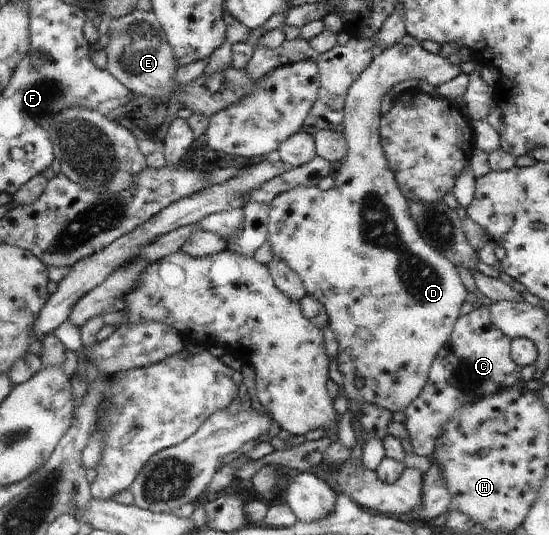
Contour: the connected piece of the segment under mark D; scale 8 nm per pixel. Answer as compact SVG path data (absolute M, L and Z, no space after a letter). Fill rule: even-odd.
M405 36L395 47L374 56L374 61L351 86L344 108L344 134L348 143L347 157L337 165L333 175L335 184L329 190L317 186L298 187L285 192L270 203L268 240L274 249L274 257L284 259L300 276L308 295L317 298L327 310L330 327L339 343L337 362L344 375L344 393L352 398L354 417L351 427L357 444L350 459L362 462L362 447L358 435L365 429L360 423L367 404L377 404L388 409L404 412L410 403L424 391L430 379L430 369L454 332L463 303L471 298L459 271L444 254L439 253L422 236L417 222L410 212L410 202L399 187L394 170L390 168L380 136L382 121L381 101L401 82L419 80L441 87L461 74L461 69L451 65L447 58L430 54L421 47L418 39ZM361 331L369 331L372 338L361 337Z

